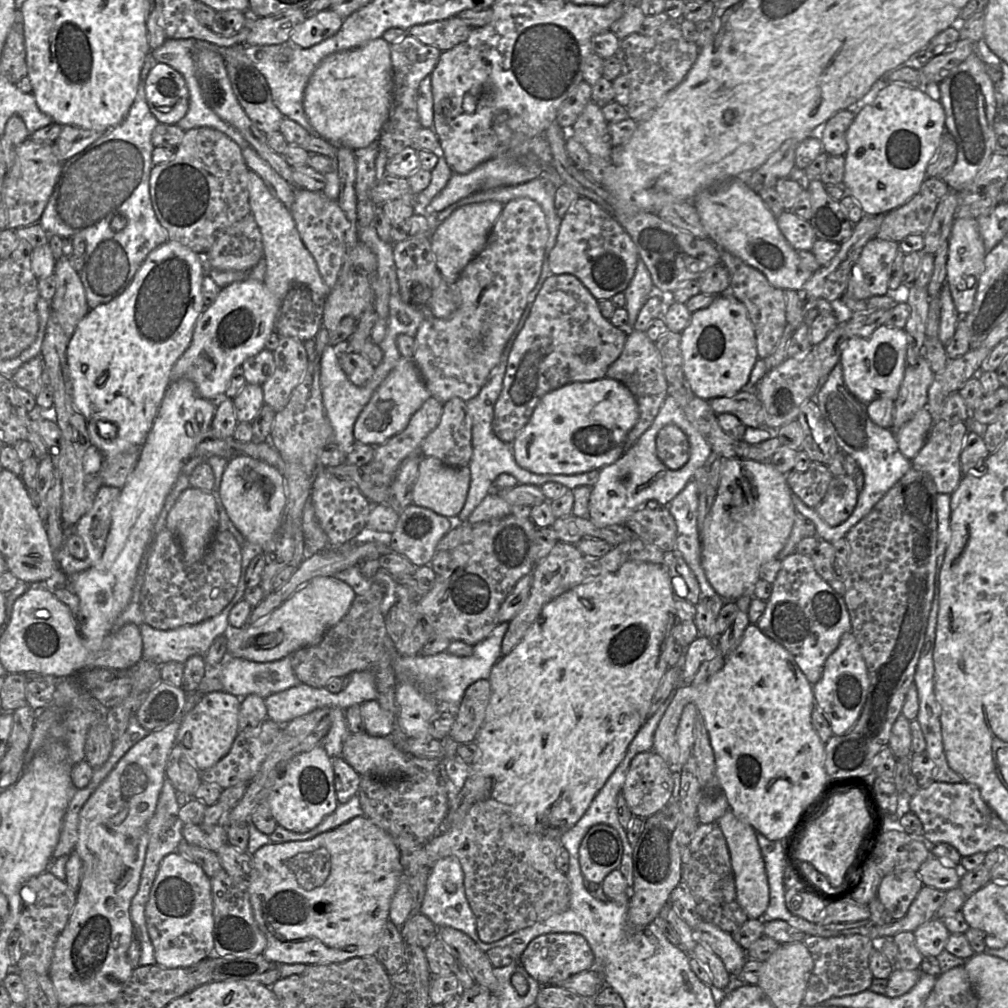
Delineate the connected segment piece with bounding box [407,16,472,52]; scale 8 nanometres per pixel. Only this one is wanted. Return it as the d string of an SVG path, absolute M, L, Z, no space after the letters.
M453 16L427 24L414 25L407 34L443 52L467 40L471 30L472 27L466 25L462 19Z

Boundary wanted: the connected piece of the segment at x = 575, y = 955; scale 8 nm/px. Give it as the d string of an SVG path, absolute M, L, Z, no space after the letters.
M548 933L533 939L520 956L520 964L541 986L554 985L592 969L594 954L585 938L575 933Z

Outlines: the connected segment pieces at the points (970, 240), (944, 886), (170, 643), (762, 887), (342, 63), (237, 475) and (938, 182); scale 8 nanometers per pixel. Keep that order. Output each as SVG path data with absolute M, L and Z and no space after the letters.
M955 218L948 239L946 283L959 315L968 314L974 305L980 276L984 271L986 250L975 218Z
M928 858L917 872L923 885L947 892L959 886L961 871L938 858Z
M241 573L237 590L230 603L218 615L197 624L184 625L171 630L159 630L144 622L144 624L140 626L143 648L142 659L163 665L171 661L184 664L187 659L193 655L204 657L213 641L218 636L227 634L230 630L228 621L229 612L241 599L244 599L245 589L245 576Z
M728 810L718 821L730 852L736 897L748 919L761 919L769 904L769 885L764 860L754 828Z
M382 38L368 41L361 47L333 53L315 68L304 90L303 107L317 136L336 146L353 150L368 147L378 140L387 123L394 98L394 79L390 44Z
M246 455L228 460L222 474L219 496L226 513L244 539L268 550L280 526L287 503L283 475L272 465Z
M926 177L910 200L885 214L876 237L901 242L910 234L924 235L948 190L949 187L940 177Z

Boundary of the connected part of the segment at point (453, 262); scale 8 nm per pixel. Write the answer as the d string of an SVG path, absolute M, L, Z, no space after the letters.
M498 201L464 205L440 222L430 233L431 250L441 275L449 282L456 282L465 266L484 248L488 235L503 210Z

